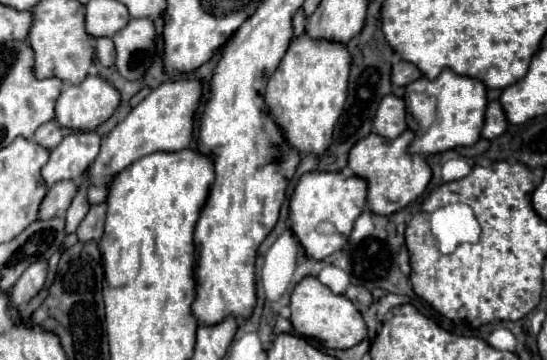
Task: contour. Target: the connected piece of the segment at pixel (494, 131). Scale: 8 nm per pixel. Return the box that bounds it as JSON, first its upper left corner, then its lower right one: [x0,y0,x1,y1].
[483,101,507,139]

